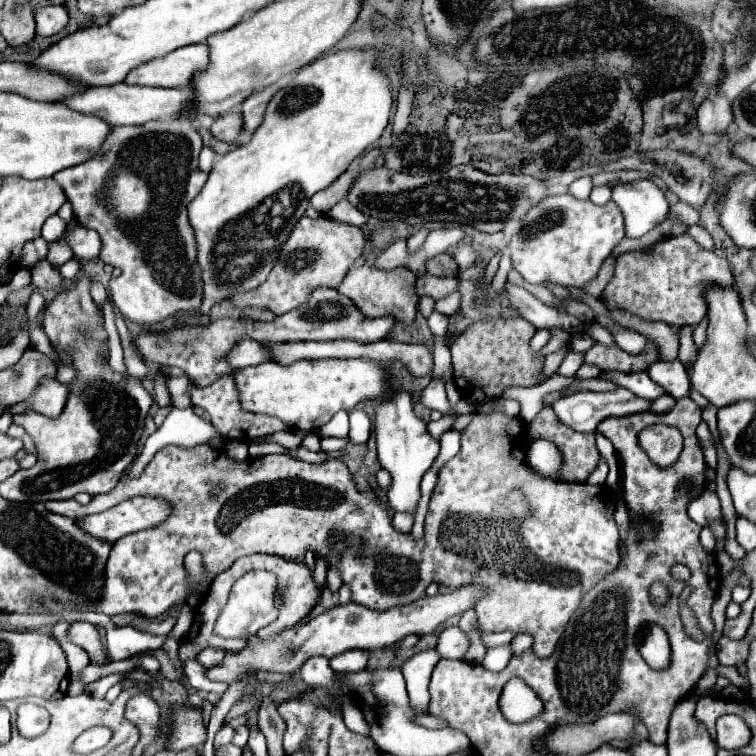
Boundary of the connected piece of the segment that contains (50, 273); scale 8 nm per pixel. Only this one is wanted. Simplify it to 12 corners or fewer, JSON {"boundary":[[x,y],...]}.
{"boundary":[[44,259],[32,267],[38,289],[56,289],[62,275]]}

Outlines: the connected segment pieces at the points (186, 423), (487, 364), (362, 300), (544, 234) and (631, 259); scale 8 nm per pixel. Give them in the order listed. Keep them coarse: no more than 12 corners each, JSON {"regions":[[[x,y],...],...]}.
{"regions":[[[172,407],[130,467],[138,475],[164,445],[194,447],[220,437],[190,409]],[[484,317],[450,345],[458,391],[472,403],[544,381],[536,327]],[[354,265],[336,289],[366,317],[412,325],[416,275]],[[540,201],[510,241],[528,283],[586,287],[626,237],[616,203]],[[688,235],[622,253],[602,293],[648,321],[700,323],[730,265]]]}

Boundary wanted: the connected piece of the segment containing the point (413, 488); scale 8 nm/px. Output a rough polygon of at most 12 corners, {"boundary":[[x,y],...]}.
{"boundary":[[402,391],[376,407],[388,507],[414,515],[440,443]]}

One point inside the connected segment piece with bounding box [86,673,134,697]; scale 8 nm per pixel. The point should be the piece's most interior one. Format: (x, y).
(98, 688)

